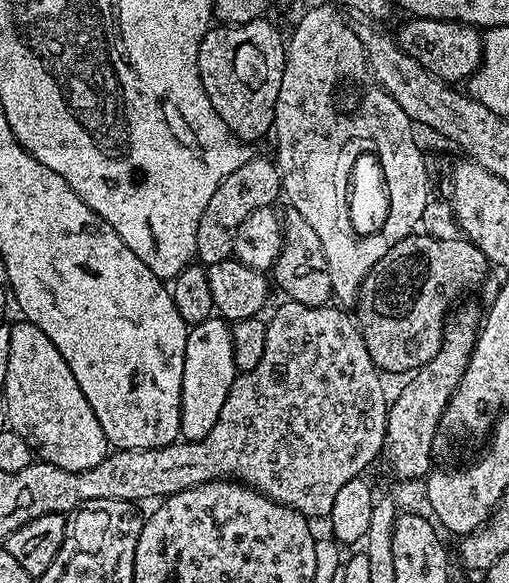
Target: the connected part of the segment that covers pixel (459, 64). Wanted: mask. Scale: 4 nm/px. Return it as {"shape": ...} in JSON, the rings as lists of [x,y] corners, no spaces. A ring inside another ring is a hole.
{"shape":[[[406,18],[406,23],[398,31],[395,38],[399,46],[411,57],[423,65],[435,77],[444,83],[457,85],[468,80],[481,64],[481,45],[483,35],[478,28],[466,27],[464,23],[452,23],[446,19]]]}

